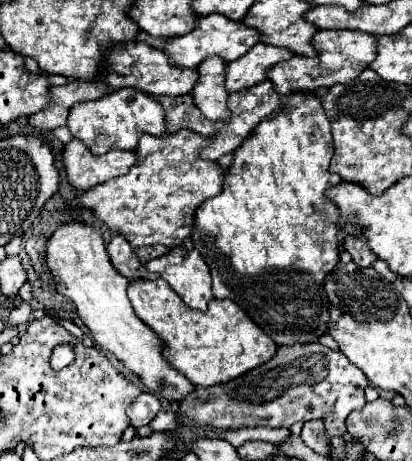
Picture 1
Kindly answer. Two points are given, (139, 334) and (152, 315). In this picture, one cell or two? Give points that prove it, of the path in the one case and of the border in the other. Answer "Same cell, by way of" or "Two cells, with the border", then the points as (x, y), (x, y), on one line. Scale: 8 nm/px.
Two cells, with the border (129, 301), (137, 317), (149, 329), (152, 329), (154, 334), (161, 340), (161, 343), (163, 343), (164, 348), (162, 348), (161, 352)

